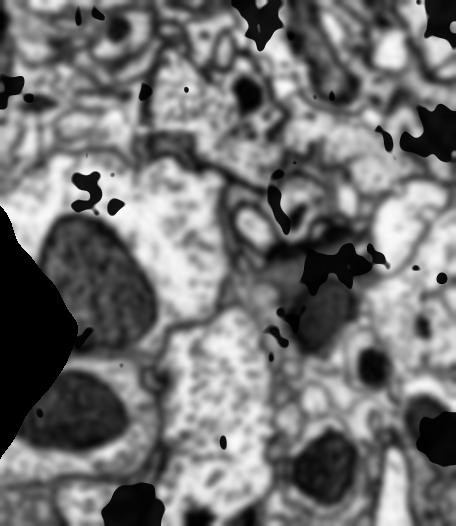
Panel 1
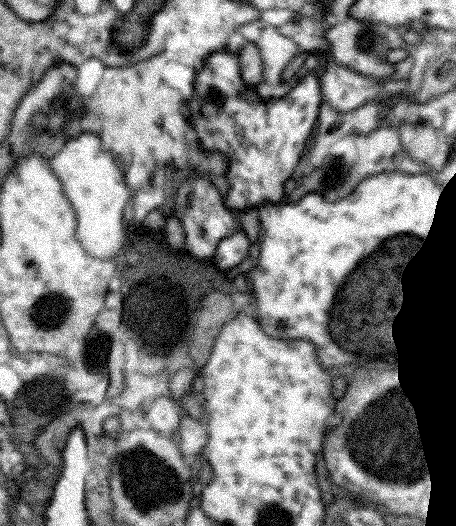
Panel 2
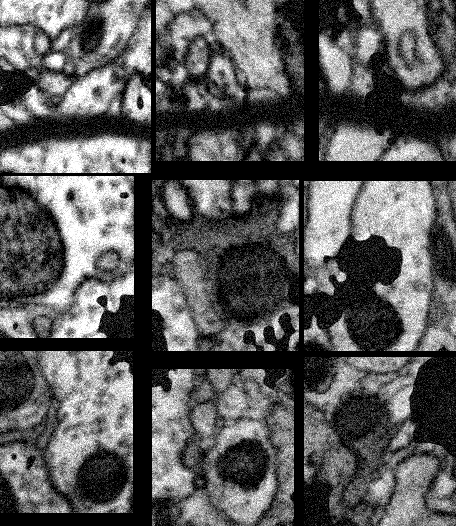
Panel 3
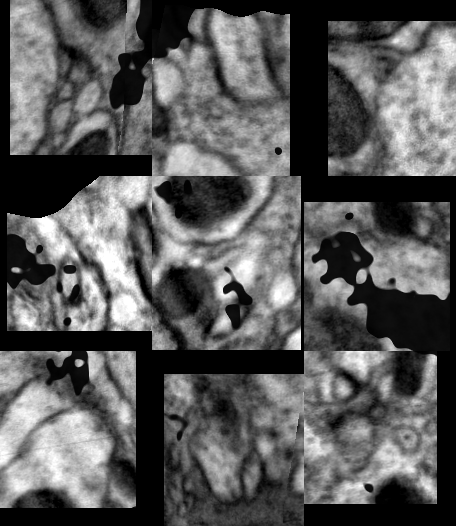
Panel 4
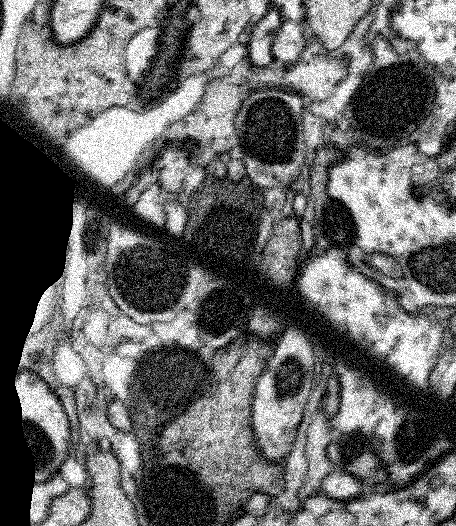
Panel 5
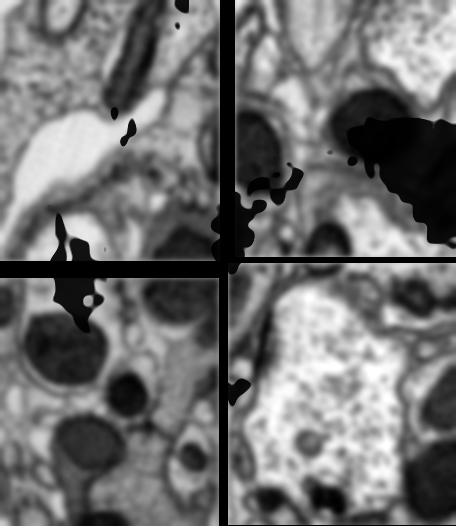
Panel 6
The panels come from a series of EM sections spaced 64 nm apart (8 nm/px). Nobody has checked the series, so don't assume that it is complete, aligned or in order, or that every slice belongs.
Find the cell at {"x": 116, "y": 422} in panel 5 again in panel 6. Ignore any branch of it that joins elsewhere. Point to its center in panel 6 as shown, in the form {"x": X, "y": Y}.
{"x": 44, "y": 475}

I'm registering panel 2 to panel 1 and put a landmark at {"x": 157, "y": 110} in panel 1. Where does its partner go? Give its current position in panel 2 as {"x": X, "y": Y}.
{"x": 300, "y": 147}

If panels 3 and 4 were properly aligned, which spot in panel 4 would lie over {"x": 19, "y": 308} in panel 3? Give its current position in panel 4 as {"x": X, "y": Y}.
{"x": 365, "y": 51}

